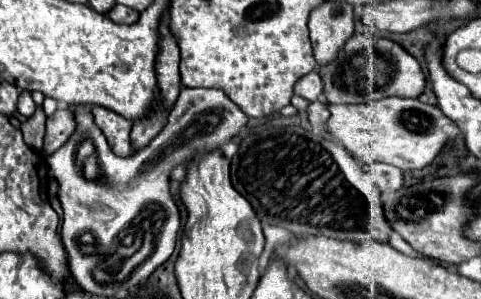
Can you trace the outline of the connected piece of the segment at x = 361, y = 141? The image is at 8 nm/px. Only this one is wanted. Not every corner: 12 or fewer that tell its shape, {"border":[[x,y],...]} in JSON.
{"border":[[419,99],[331,105],[329,133],[363,163],[431,165],[455,125]]}

